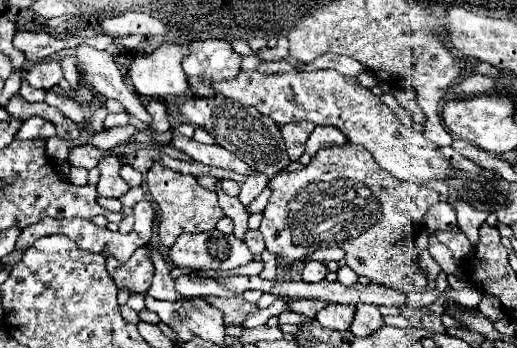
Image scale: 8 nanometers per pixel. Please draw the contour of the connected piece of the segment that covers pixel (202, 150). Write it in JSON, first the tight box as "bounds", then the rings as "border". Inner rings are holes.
{"bounds":[171,128,255,176],"border":[[[171,128],[171,144],[189,154],[193,160],[199,160],[203,164],[209,164],[209,166],[219,166],[219,168],[227,168],[227,170],[233,170],[233,172],[239,172],[239,174],[247,174],[251,176],[255,170],[249,168],[239,156],[235,156],[233,152],[229,152],[227,148],[221,148],[217,144],[201,144],[193,138],[185,138],[181,134],[175,134],[173,128]]]}

